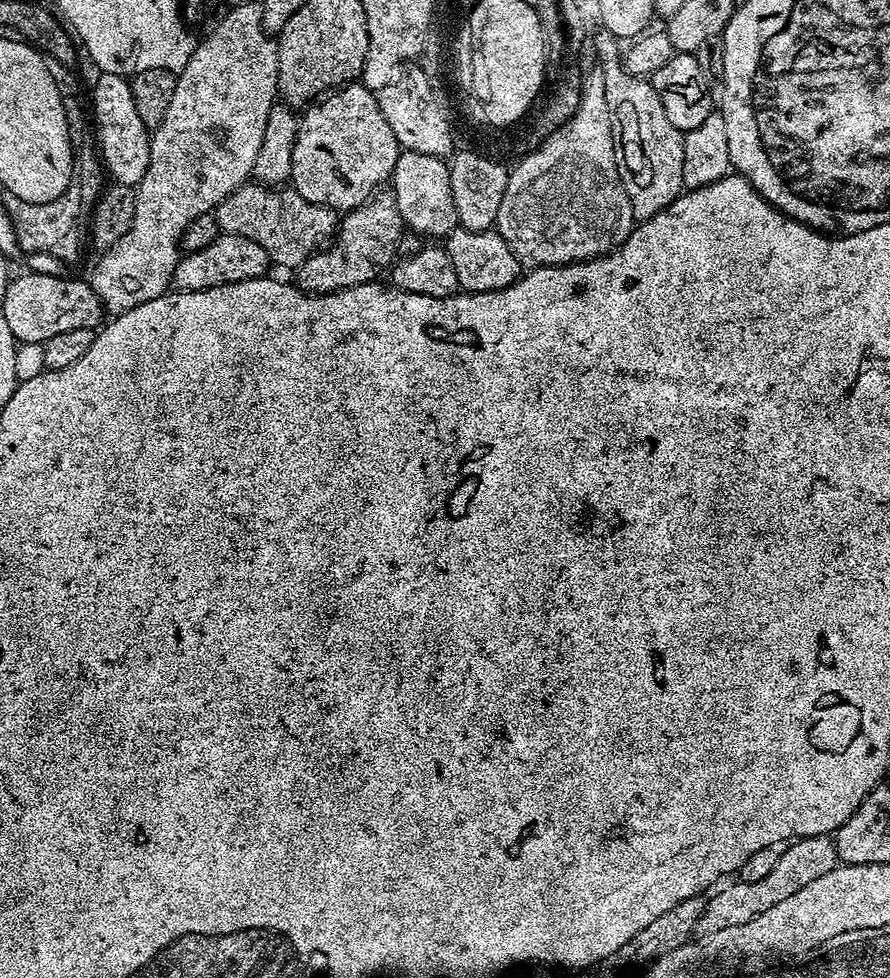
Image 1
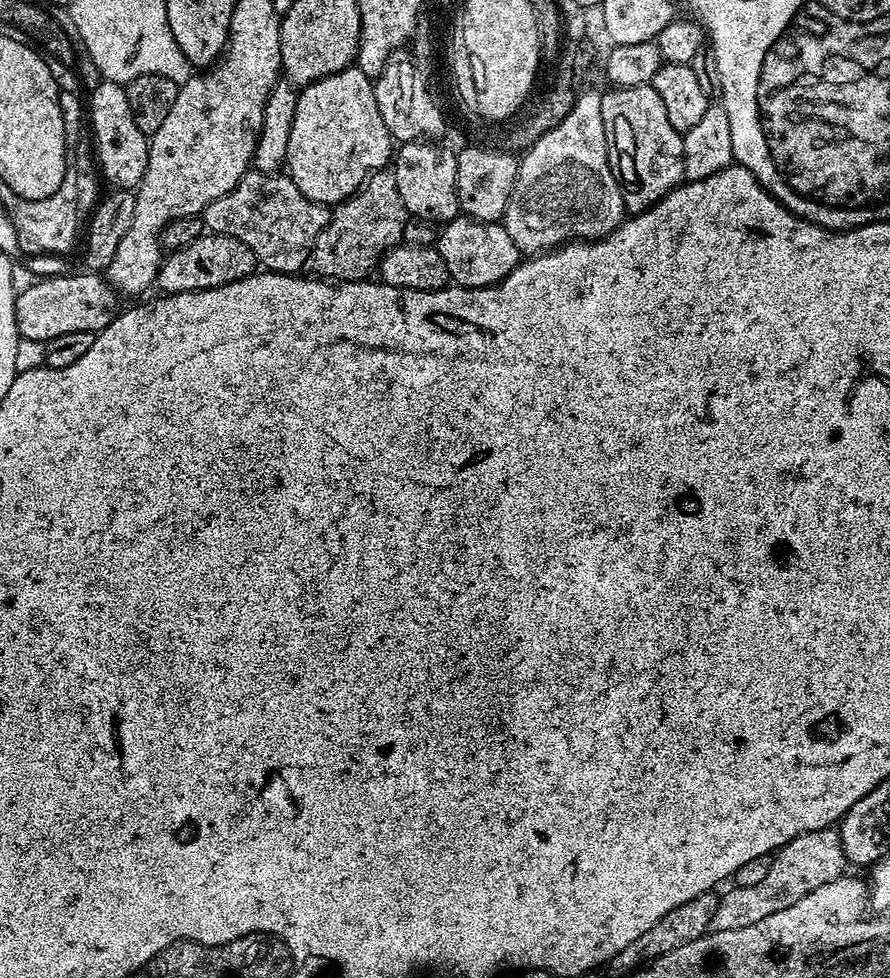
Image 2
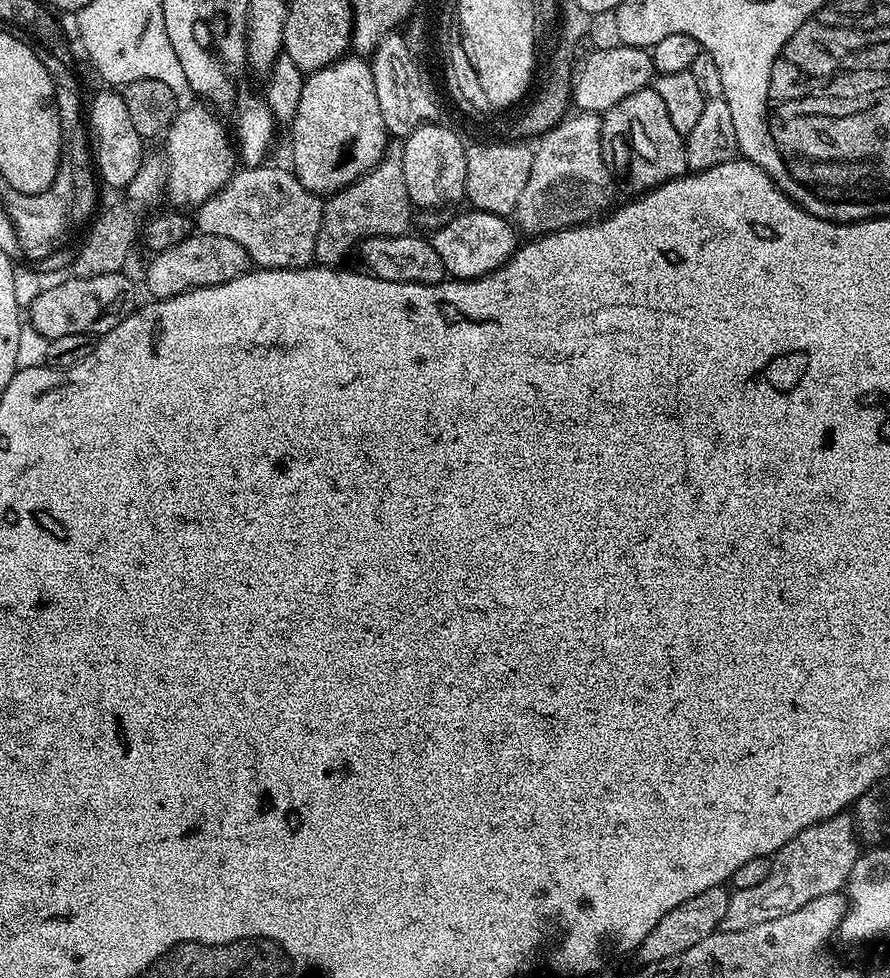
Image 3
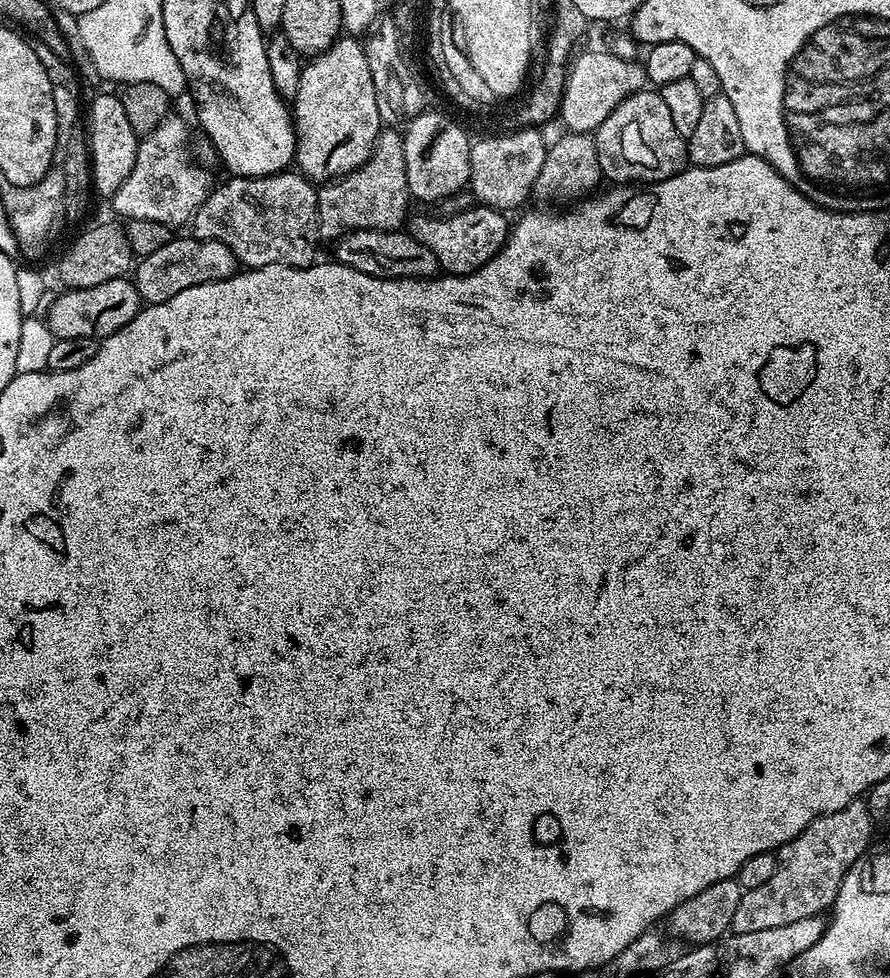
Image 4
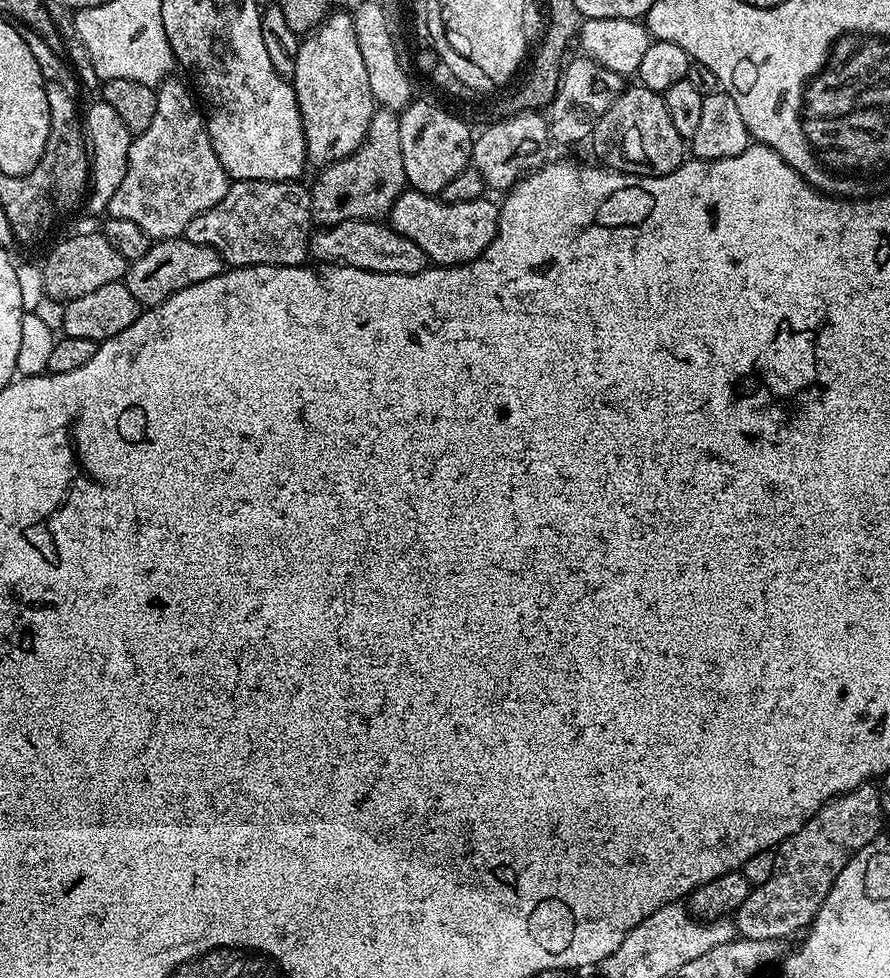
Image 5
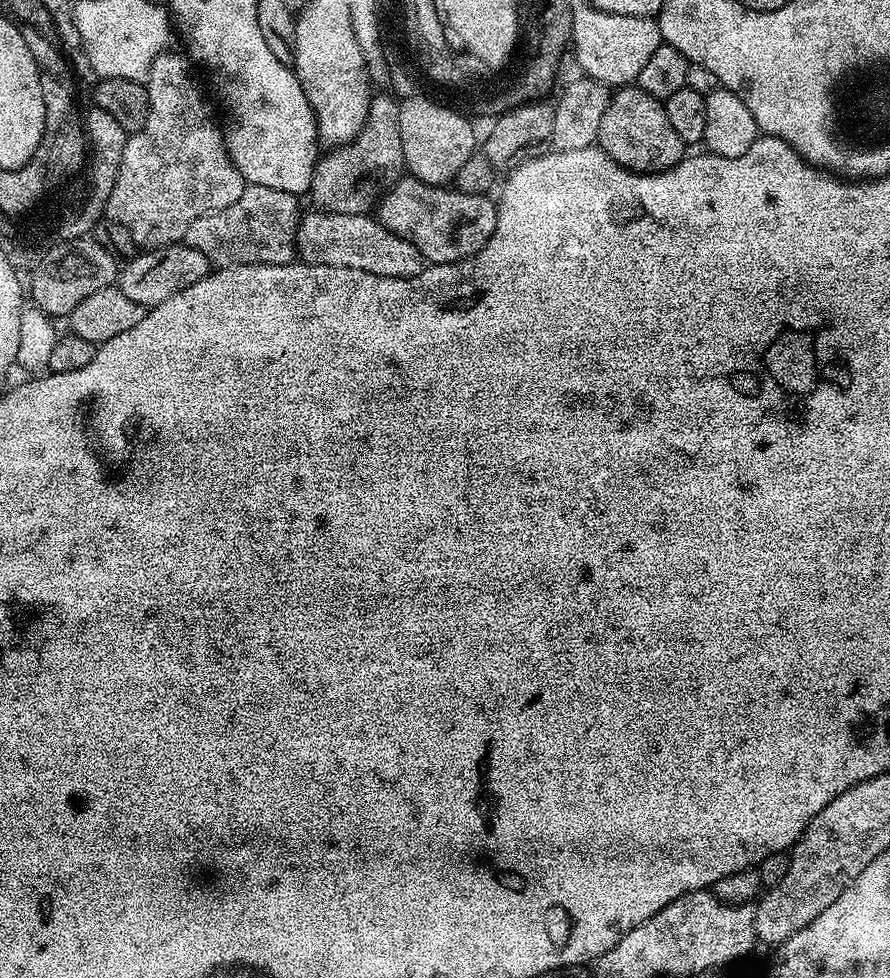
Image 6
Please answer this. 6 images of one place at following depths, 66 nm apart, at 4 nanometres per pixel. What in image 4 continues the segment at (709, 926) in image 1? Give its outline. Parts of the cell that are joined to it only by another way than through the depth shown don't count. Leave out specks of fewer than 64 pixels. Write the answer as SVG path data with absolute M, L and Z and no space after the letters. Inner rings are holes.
M863 799L852 800L846 806L842 806L842 810L819 816L817 820L810 822L810 826L802 830L802 834L798 834L778 849L776 869L770 882L745 891L742 902L738 902L738 911L734 914L731 931L754 934L754 930L772 930L774 926L790 926L790 922L798 922L798 918L810 918L827 913L836 903L836 895L842 886L844 875L873 843L872 824L874 825L874 817Z

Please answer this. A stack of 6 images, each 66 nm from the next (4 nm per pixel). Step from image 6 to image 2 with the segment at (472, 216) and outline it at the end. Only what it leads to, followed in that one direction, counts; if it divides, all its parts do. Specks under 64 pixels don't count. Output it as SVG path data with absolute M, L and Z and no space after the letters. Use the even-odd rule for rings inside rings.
M461 214L455 220L447 221L443 228L434 247L442 254L448 279L453 285L462 288L488 288L502 282L521 262L522 254L518 246L514 246L514 238L506 234L503 223L473 220L472 217Z

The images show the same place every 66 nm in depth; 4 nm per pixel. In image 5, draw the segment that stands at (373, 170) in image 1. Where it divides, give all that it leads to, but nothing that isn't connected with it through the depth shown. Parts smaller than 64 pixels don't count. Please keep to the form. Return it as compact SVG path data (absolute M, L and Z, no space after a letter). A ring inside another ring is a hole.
M333 11L300 40L300 48L296 52L294 74L290 83L296 91L296 101L300 107L308 160L316 163L316 166L333 164L358 150L358 146L366 138L372 113L378 107L370 94L370 81L366 79L366 66L362 62L362 53L358 50L358 38L354 34L352 18L351 11Z

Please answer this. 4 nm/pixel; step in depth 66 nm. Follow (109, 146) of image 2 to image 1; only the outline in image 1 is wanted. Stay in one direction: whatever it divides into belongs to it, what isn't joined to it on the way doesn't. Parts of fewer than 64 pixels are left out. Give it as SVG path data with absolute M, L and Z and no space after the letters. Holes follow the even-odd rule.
M100 72L97 77L96 85L92 88L90 112L94 117L94 132L98 137L98 152L102 157L103 167L106 169L107 175L109 172L113 176L111 179L115 183L135 186L146 174L146 166L150 166L150 129L142 122L142 118L138 118L138 110L134 106L132 85L125 77L109 72Z

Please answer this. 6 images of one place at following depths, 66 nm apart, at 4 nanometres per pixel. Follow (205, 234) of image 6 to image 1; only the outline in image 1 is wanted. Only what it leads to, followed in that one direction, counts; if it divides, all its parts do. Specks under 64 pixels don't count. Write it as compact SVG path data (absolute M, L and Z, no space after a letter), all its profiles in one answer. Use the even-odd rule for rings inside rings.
M255 182L235 188L215 210L221 233L250 238L266 250L273 265L281 264L295 270L306 258L320 251L338 231L338 213L332 209L306 202L291 186L265 186Z

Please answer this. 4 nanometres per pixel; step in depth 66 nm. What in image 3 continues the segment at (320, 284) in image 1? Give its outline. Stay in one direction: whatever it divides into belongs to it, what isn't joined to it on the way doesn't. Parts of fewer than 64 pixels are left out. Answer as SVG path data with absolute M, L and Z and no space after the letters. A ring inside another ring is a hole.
M392 142L384 149L384 156L366 174L341 192L331 193L324 200L324 213L318 230L315 263L320 266L340 266L348 251L370 236L403 236L413 223L414 205L406 194L406 178L402 175L403 143Z

